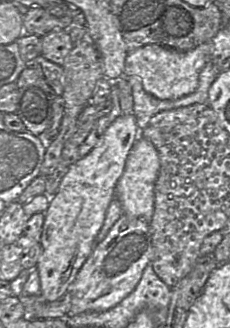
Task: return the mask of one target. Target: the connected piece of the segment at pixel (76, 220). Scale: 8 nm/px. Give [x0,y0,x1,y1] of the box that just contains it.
[36,114,140,301]

